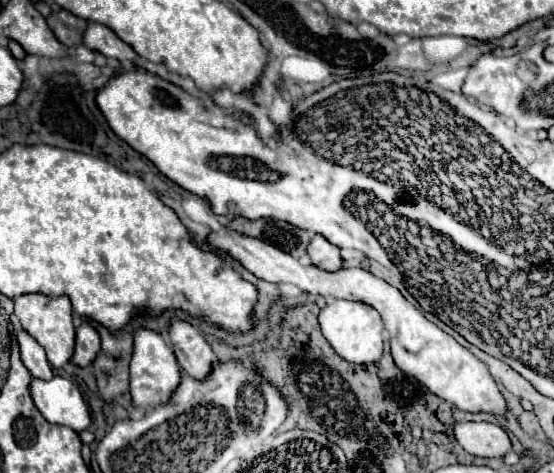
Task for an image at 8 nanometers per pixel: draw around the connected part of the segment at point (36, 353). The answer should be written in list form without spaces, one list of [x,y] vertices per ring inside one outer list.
[[[25,331],[17,333],[17,341],[19,341],[19,349],[21,349],[21,361],[29,369],[29,373],[37,379],[49,381],[53,377],[53,371],[45,357],[45,349]]]

